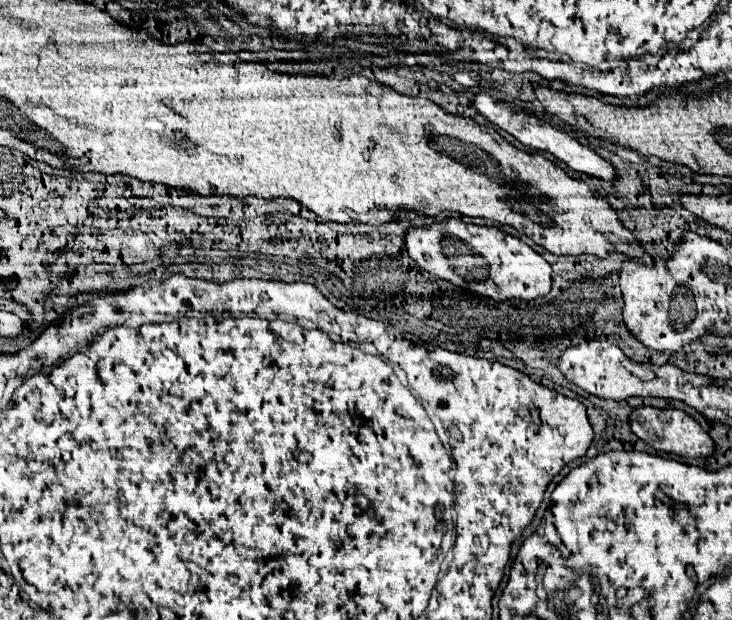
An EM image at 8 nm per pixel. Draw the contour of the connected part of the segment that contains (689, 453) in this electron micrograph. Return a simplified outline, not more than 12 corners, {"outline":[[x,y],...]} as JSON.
{"outline":[[640,406],[630,428],[652,448],[708,458],[716,448],[682,410]]}

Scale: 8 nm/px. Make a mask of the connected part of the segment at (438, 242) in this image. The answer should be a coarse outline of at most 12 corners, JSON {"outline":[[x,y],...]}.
{"outline":[[410,228],[422,270],[494,300],[534,300],[550,264],[498,228]]}

